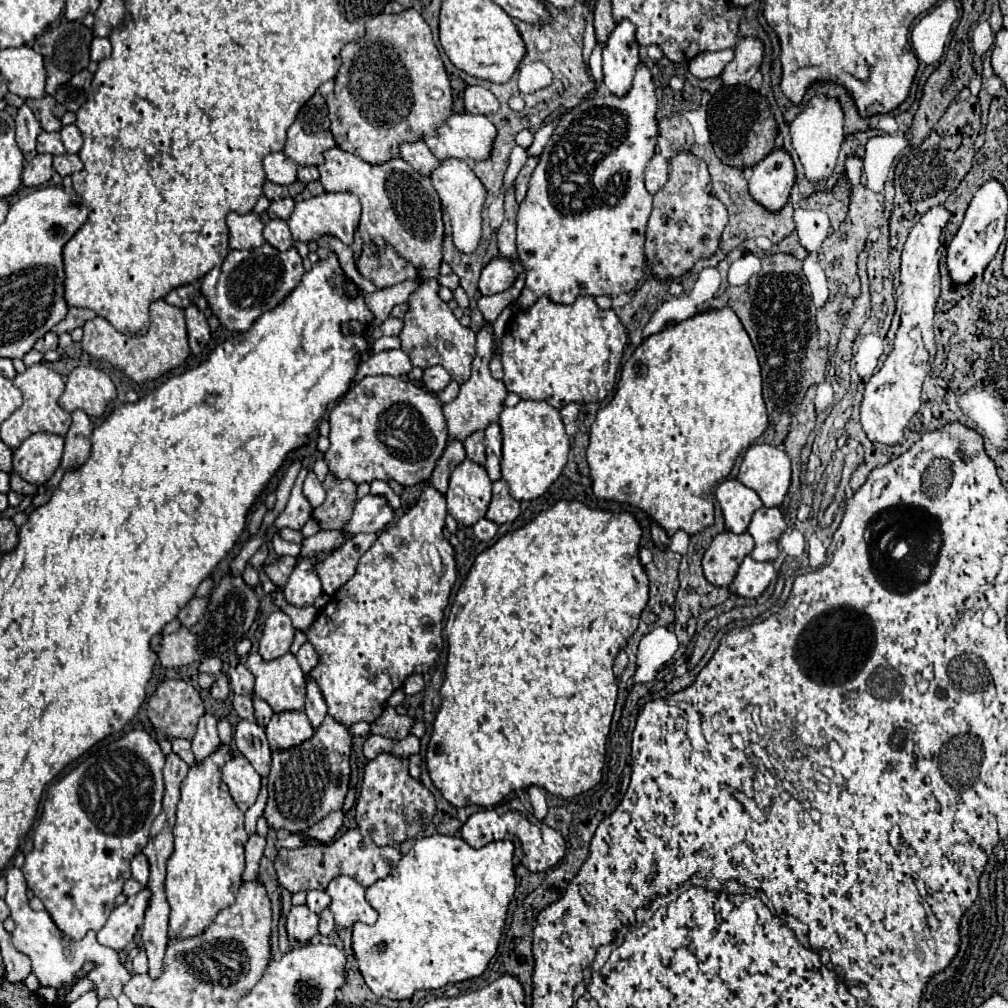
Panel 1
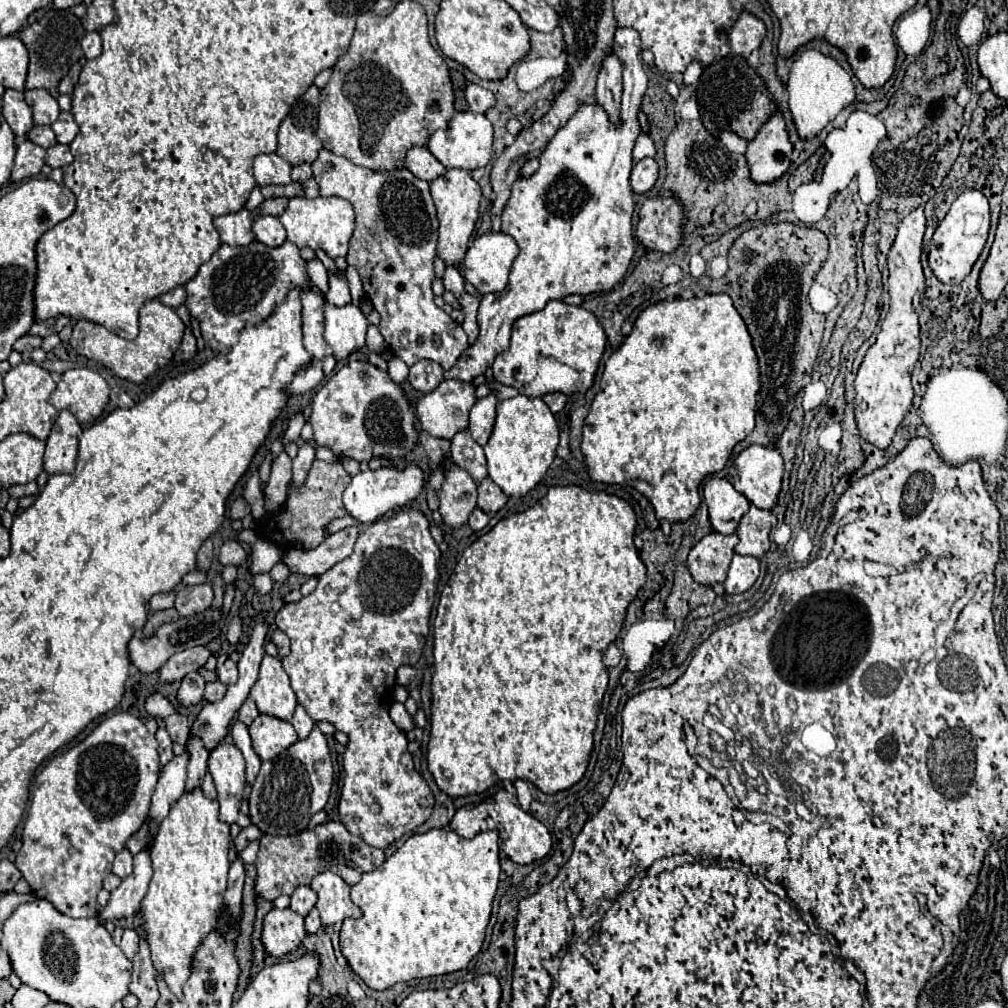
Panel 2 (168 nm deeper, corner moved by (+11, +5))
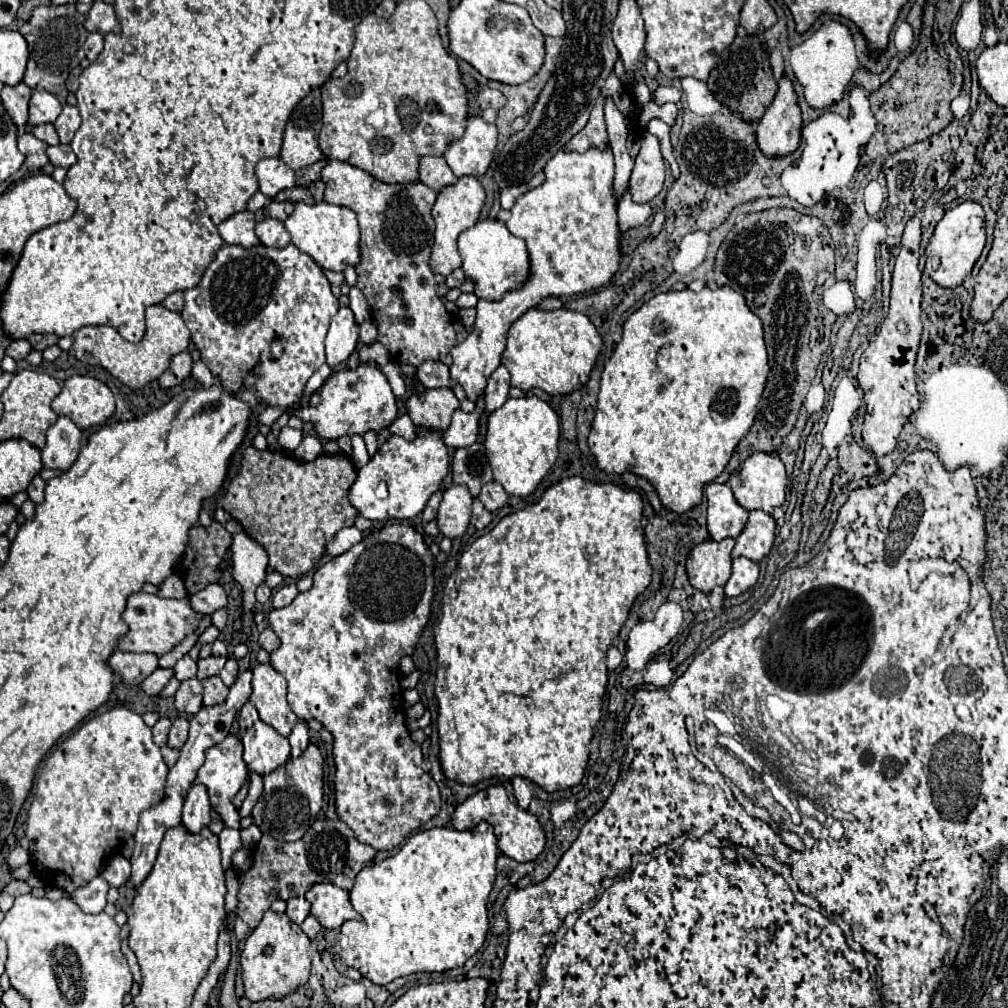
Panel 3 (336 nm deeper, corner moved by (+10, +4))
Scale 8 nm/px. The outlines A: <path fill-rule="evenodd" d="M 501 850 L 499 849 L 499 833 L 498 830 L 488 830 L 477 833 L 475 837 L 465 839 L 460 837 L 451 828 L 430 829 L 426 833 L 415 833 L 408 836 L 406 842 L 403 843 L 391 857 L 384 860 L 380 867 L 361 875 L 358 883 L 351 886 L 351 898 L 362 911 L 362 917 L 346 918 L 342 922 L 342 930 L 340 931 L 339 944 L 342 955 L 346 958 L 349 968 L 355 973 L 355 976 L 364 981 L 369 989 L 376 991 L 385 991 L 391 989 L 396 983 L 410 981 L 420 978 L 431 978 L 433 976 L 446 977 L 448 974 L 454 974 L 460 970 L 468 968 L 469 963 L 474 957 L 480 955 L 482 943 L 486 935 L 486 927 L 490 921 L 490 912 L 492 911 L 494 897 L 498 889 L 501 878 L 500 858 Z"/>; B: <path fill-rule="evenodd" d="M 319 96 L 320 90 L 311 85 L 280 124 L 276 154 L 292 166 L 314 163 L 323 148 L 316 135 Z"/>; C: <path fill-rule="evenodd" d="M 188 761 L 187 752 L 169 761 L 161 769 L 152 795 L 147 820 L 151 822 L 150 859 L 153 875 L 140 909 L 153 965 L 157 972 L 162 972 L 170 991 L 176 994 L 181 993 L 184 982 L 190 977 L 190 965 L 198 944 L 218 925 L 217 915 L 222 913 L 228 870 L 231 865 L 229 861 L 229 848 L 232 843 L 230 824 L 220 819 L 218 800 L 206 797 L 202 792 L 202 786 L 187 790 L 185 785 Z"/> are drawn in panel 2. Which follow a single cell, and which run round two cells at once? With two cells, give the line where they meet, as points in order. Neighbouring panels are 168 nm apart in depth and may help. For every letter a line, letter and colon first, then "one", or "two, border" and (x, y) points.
A: one
B: one
C: two, border (187, 790), (168, 809), (152, 839)

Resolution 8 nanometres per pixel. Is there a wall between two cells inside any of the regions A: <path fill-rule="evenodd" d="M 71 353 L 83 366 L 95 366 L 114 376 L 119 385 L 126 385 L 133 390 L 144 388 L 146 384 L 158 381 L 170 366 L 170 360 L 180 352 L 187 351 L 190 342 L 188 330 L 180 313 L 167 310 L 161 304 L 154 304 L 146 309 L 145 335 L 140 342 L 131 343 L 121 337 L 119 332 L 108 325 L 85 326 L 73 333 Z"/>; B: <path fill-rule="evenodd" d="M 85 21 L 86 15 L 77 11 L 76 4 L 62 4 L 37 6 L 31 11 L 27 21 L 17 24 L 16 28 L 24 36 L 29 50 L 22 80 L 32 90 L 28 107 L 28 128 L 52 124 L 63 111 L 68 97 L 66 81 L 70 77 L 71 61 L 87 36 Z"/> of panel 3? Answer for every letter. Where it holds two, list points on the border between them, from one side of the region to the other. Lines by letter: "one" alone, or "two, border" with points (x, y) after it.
A: one
B: two, border (32, 91), (48, 91), (62, 105)

